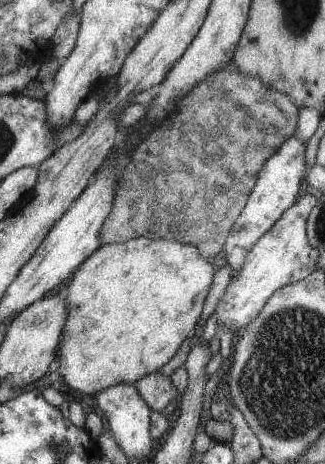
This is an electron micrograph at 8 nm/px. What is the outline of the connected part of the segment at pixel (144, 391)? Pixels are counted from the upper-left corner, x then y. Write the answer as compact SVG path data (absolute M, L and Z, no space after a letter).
M160 371L147 374L134 384L152 411L162 412L178 395L171 377L162 375Z

